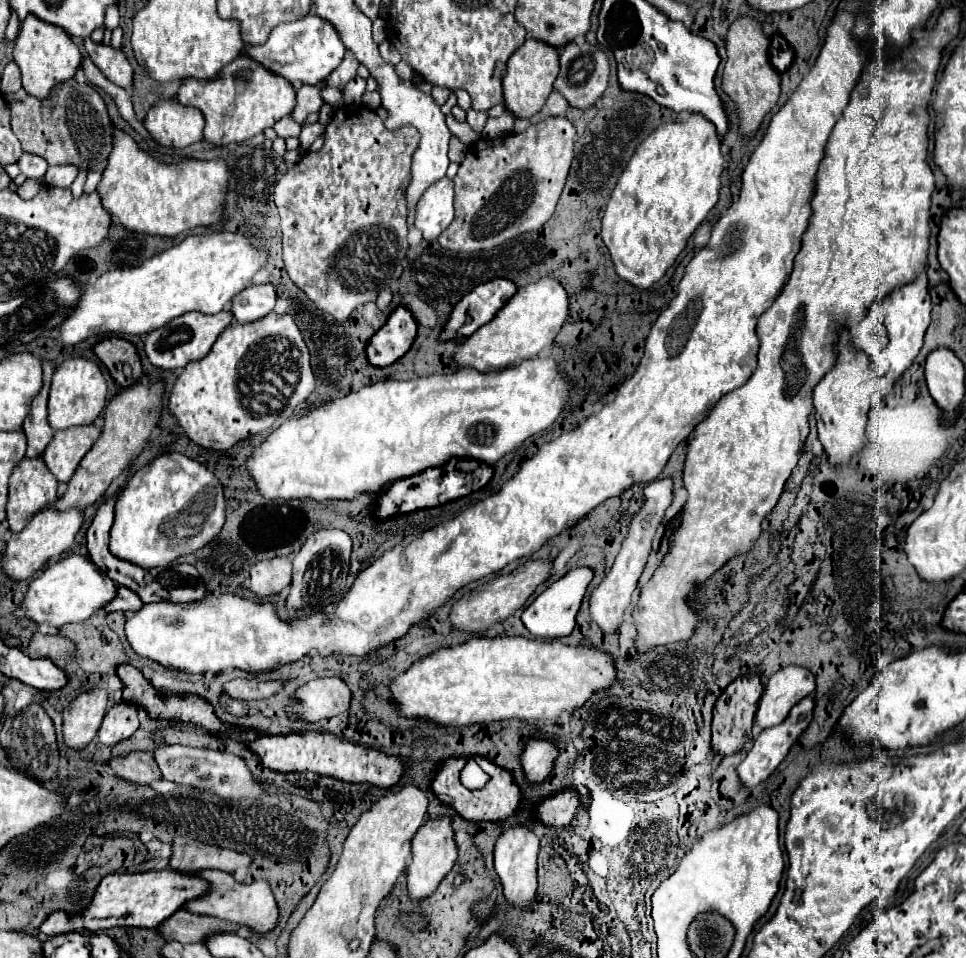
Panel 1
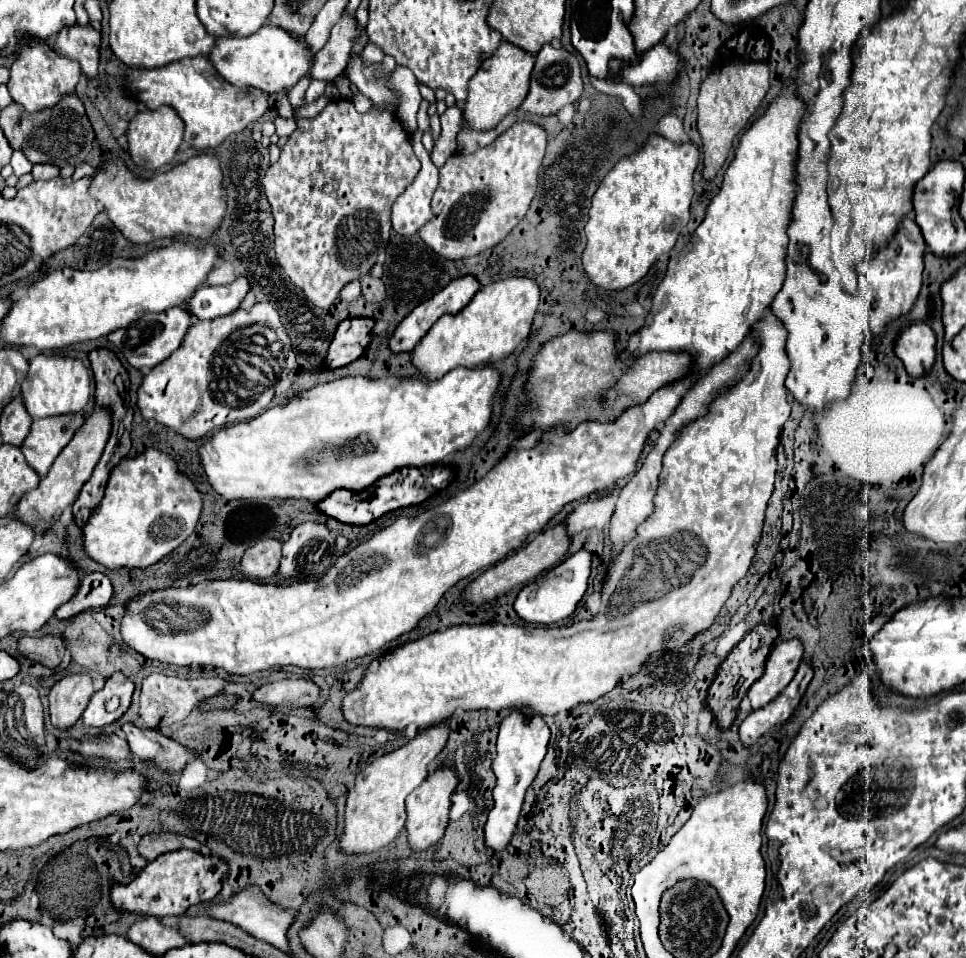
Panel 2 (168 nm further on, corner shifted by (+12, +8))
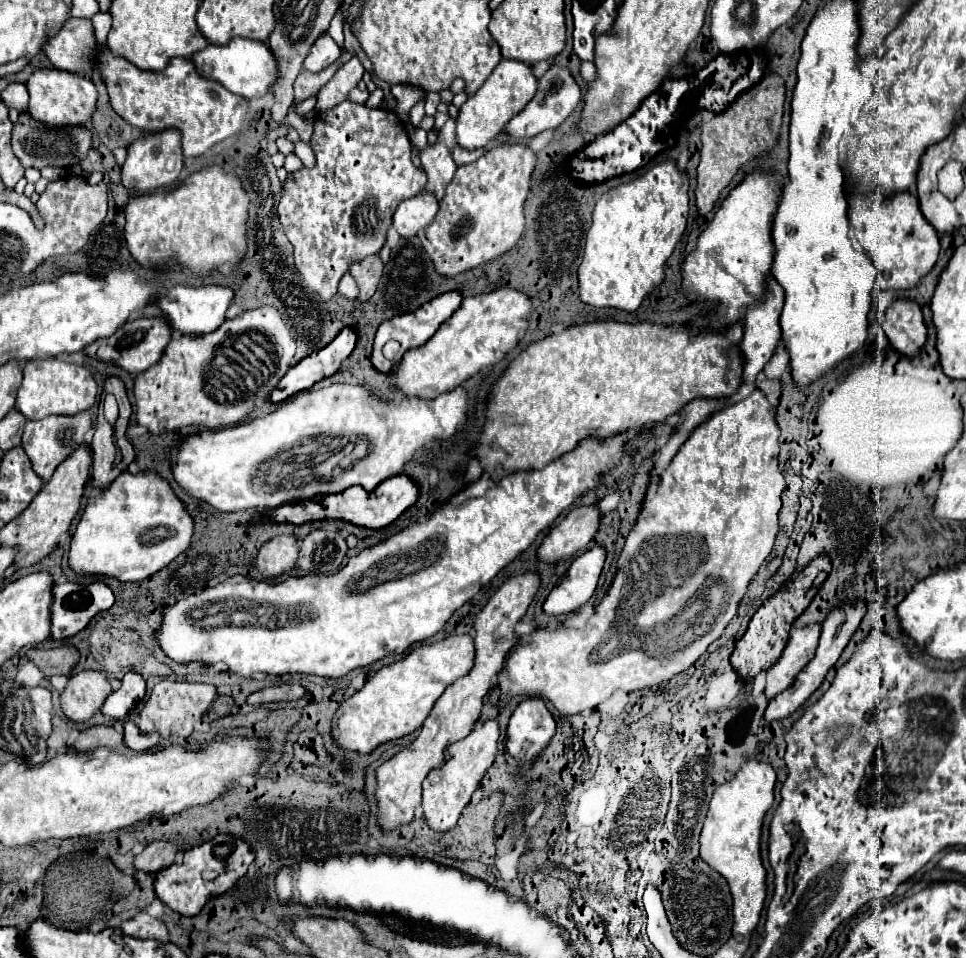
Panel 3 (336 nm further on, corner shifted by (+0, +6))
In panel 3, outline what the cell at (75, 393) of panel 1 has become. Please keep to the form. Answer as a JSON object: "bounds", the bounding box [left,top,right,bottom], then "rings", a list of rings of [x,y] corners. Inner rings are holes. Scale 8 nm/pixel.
{"bounds":[15,358,97,420],"rings":[[[39,358],[29,360],[23,368],[23,380],[17,390],[15,408],[27,420],[41,420],[51,414],[73,416],[77,412],[89,410],[95,404],[95,400],[97,400],[97,382],[93,380],[91,370],[57,358]]]}

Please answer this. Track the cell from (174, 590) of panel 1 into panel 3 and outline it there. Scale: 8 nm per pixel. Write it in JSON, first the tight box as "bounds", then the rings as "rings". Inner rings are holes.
{"bounds":[91,378,135,486],"rings":[[[107,378],[105,394],[113,394],[117,398],[119,416],[117,416],[117,422],[113,422],[113,424],[109,424],[107,420],[97,420],[97,430],[95,430],[95,436],[93,436],[91,450],[93,450],[93,480],[99,486],[109,486],[121,472],[127,470],[127,466],[135,458],[133,446],[127,440],[127,436],[125,436],[125,430],[129,426],[129,416],[131,416],[131,404],[129,404],[129,398],[127,398],[123,382],[119,378]]]}

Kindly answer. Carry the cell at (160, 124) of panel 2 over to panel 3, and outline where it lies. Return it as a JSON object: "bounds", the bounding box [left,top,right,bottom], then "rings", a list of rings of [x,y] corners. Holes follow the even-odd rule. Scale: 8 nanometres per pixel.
{"bounds":[121,130,183,194],"rings":[[[177,130],[145,134],[143,138],[139,138],[127,148],[127,160],[121,166],[121,184],[127,190],[145,194],[145,192],[173,184],[181,168],[183,168],[183,154],[181,154],[181,136],[177,134]]]}

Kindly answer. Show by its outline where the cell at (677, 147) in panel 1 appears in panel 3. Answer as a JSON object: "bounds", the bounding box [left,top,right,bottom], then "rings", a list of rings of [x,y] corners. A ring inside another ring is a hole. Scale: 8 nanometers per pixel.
{"bounds":[579,160,689,312],"rings":[[[667,160],[657,164],[647,174],[621,184],[609,192],[605,192],[593,210],[593,224],[585,234],[583,260],[579,264],[579,298],[581,302],[595,308],[619,308],[625,312],[635,312],[643,298],[657,288],[665,278],[665,262],[675,250],[687,228],[687,212],[689,212],[689,176],[677,170],[675,162]]]}

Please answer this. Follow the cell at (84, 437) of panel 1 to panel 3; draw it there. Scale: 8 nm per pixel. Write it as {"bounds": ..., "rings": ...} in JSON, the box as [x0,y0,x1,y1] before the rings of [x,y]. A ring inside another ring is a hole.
{"bounds":[21,412,93,482],"rings":[[[79,412],[75,416],[47,416],[47,418],[41,418],[41,420],[27,422],[27,426],[23,428],[21,448],[27,452],[35,474],[43,482],[49,482],[53,470],[65,458],[69,458],[75,452],[75,448],[79,448],[85,442],[85,436],[91,430],[91,426],[93,426],[93,420],[91,420],[89,412]]]}

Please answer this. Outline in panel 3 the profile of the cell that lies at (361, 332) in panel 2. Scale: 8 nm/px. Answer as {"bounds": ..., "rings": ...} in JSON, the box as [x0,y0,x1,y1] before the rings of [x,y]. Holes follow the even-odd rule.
{"bounds":[173,328,467,512],"rings":[[[345,328],[331,344],[317,352],[311,352],[295,366],[291,366],[291,370],[287,370],[287,374],[279,380],[279,386],[271,392],[271,398],[267,398],[267,402],[279,404],[287,398],[289,400],[271,414],[255,418],[247,424],[237,424],[221,430],[205,430],[187,436],[181,444],[173,446],[173,478],[183,488],[183,492],[221,512],[239,512],[251,508],[273,510],[281,504],[307,500],[317,494],[337,494],[355,484],[363,486],[365,490],[373,490],[383,480],[401,474],[403,466],[419,448],[431,446],[433,440],[451,438],[467,422],[467,396],[463,388],[445,392],[435,400],[403,398],[399,404],[377,400],[357,384],[331,384],[327,388],[307,390],[319,380],[333,376],[341,368],[343,360],[347,360],[353,352],[355,342],[357,332],[353,328]]]}

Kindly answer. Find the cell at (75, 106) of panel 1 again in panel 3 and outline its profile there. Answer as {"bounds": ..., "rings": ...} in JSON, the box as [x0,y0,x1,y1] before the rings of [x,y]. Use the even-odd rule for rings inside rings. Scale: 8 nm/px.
{"bounds":[11,114,91,168],"rings":[[[21,114],[19,122],[13,128],[13,138],[11,138],[11,146],[15,156],[19,158],[19,162],[25,168],[45,168],[45,166],[59,166],[59,168],[67,168],[67,166],[75,166],[81,158],[87,156],[89,148],[91,148],[91,130],[87,128],[73,128],[73,134],[65,128],[47,128],[43,122],[37,122],[31,118],[31,114]]]}

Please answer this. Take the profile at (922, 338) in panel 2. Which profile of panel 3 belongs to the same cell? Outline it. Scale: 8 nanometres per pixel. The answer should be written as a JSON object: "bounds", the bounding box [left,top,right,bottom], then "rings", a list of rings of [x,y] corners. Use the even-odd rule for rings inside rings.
{"bounds":[881,298,927,356],"rings":[[[897,298],[881,316],[881,330],[905,356],[917,356],[925,344],[927,328],[923,324],[921,308],[913,300]]]}

